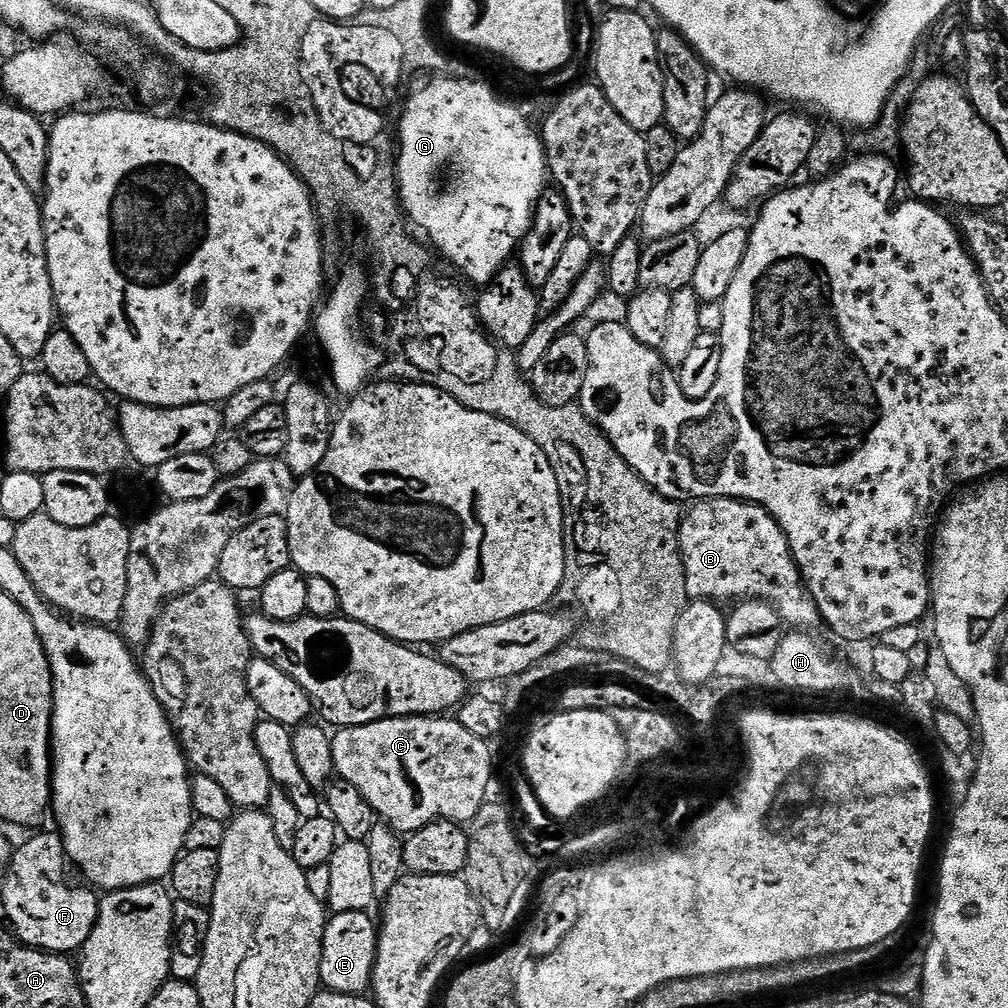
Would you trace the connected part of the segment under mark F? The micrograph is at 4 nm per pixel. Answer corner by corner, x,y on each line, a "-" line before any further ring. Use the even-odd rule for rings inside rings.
55,831
32,836
13,851
8,875
2,880
4,912
20,943
53,954
76,954
83,949
86,938
90,938
90,930
96,925
100,900
91,887
71,888
68,868
70,861
64,851
64,842

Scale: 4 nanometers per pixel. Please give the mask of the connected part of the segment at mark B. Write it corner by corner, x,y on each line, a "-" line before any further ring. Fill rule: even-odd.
717,496
696,500
692,509
683,513
680,521
680,557
686,574
686,590
689,601
708,600
723,602
732,600
767,600
778,610
781,621
792,630
816,630
821,627
820,611
808,592
800,567
792,556
787,534
778,522
762,506
749,500
731,500

